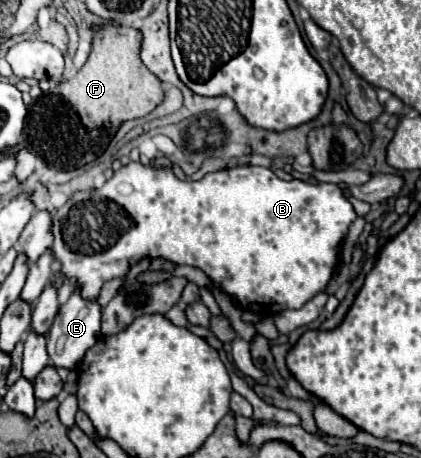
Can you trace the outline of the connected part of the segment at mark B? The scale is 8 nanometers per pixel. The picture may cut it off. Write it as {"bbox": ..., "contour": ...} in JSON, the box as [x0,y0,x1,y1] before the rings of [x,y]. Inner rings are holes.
{"bbox":[50,162,356,316],"contour":[[[130,162],[130,164],[122,166],[120,170],[116,170],[112,174],[112,178],[102,188],[98,188],[90,194],[88,200],[82,200],[78,204],[68,206],[68,212],[64,212],[64,216],[60,218],[60,224],[56,224],[58,230],[54,230],[54,244],[52,244],[50,250],[54,254],[54,260],[60,264],[62,276],[64,278],[74,278],[76,288],[80,288],[80,296],[88,302],[96,302],[98,296],[100,296],[100,290],[106,282],[110,282],[114,278],[122,278],[140,260],[144,260],[144,258],[164,258],[164,260],[172,262],[174,266],[188,264],[188,266],[196,266],[196,268],[204,270],[206,276],[214,284],[218,284],[226,294],[230,294],[242,308],[254,310],[254,314],[262,314],[262,316],[276,316],[276,314],[280,314],[280,310],[288,310],[288,308],[296,310],[296,308],[304,306],[318,292],[324,292],[324,288],[326,288],[328,280],[332,278],[332,272],[338,264],[338,248],[342,244],[340,240],[344,240],[344,236],[348,234],[348,226],[354,222],[354,218],[356,218],[356,214],[354,214],[352,204],[342,196],[342,190],[336,184],[318,184],[318,186],[314,186],[314,184],[308,184],[308,182],[302,182],[302,180],[284,182],[270,168],[260,168],[260,166],[228,168],[228,170],[206,174],[202,180],[194,182],[194,180],[178,180],[170,168],[156,168],[156,166],[146,166],[142,162]],[[122,182],[132,186],[130,194],[120,194],[118,192],[118,186]]]}

